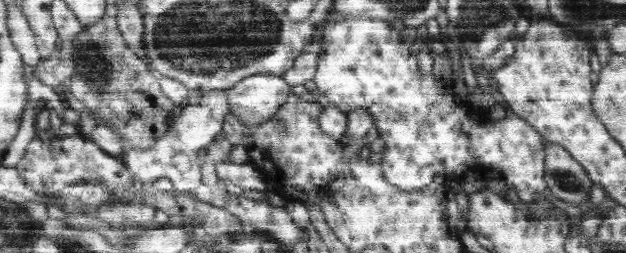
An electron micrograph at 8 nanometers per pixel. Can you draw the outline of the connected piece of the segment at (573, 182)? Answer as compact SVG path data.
M545 140L544 178L553 196L579 205L590 199L590 181L584 166L561 145Z

